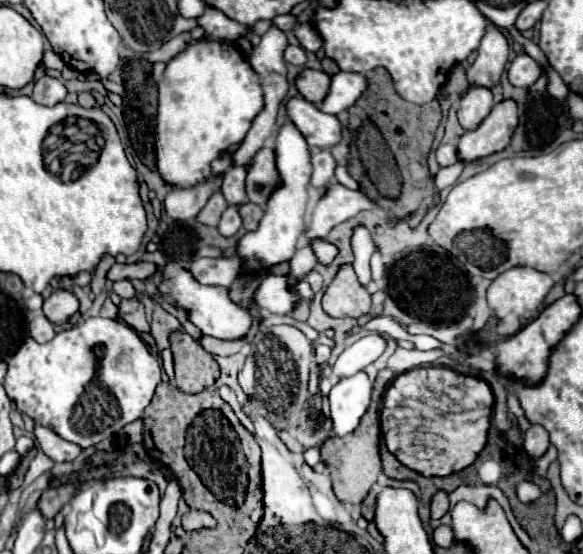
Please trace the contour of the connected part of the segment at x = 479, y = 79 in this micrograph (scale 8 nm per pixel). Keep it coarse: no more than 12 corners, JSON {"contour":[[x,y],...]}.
{"contour":[[489,25],[475,63],[471,85],[493,87],[509,55],[507,37]]}

